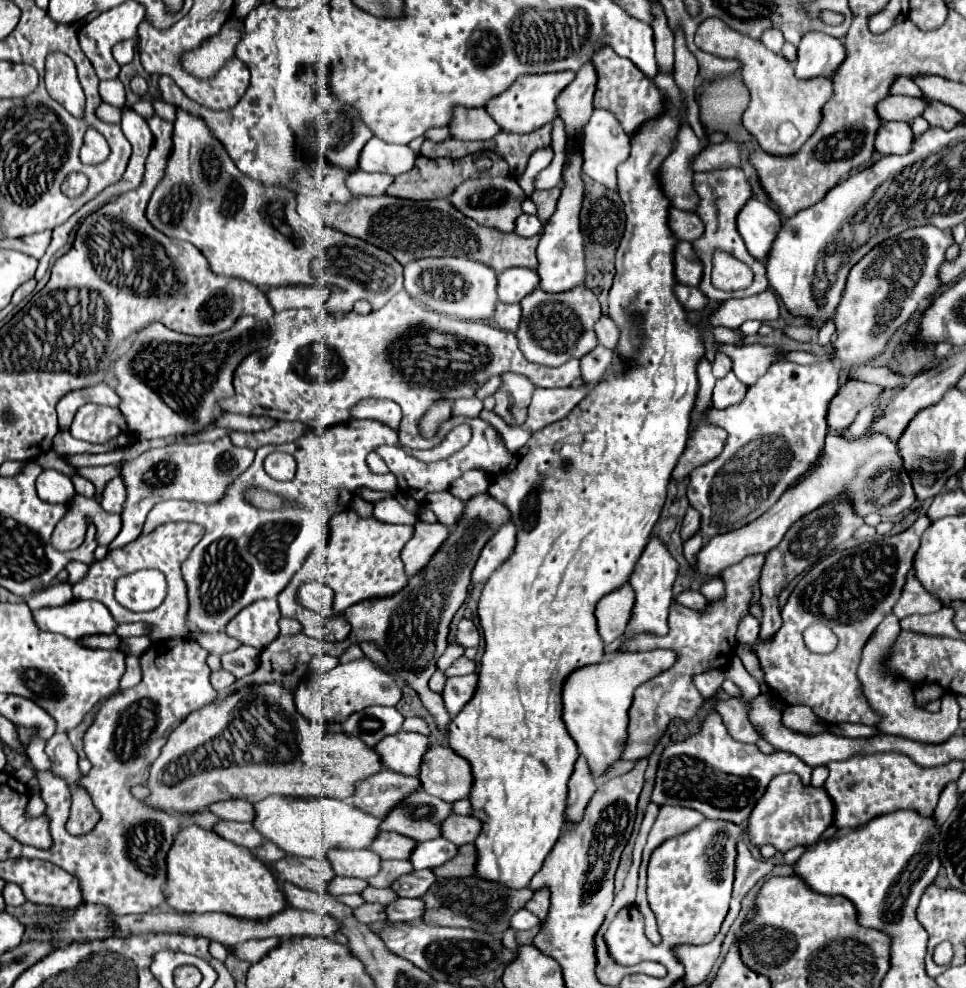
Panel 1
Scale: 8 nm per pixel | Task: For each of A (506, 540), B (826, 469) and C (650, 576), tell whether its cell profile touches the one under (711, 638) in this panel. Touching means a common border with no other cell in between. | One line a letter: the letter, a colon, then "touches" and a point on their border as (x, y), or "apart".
A: apart
B: touches (740, 561)
C: touches (654, 633)

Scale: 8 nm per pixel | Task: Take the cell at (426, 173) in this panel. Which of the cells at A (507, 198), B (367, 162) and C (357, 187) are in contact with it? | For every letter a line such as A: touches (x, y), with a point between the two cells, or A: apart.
A: touches (464, 181)
B: touches (409, 170)
C: touches (388, 185)

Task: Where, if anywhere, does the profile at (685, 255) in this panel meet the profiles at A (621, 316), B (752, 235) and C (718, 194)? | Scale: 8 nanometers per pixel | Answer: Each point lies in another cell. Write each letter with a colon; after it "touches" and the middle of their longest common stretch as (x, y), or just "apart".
A: touches (673, 264)
B: apart
C: touches (699, 261)

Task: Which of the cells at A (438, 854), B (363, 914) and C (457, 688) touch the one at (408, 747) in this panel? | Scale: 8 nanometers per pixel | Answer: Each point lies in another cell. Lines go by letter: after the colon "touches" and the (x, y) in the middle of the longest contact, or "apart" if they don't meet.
A: apart
B: apart
C: apart

